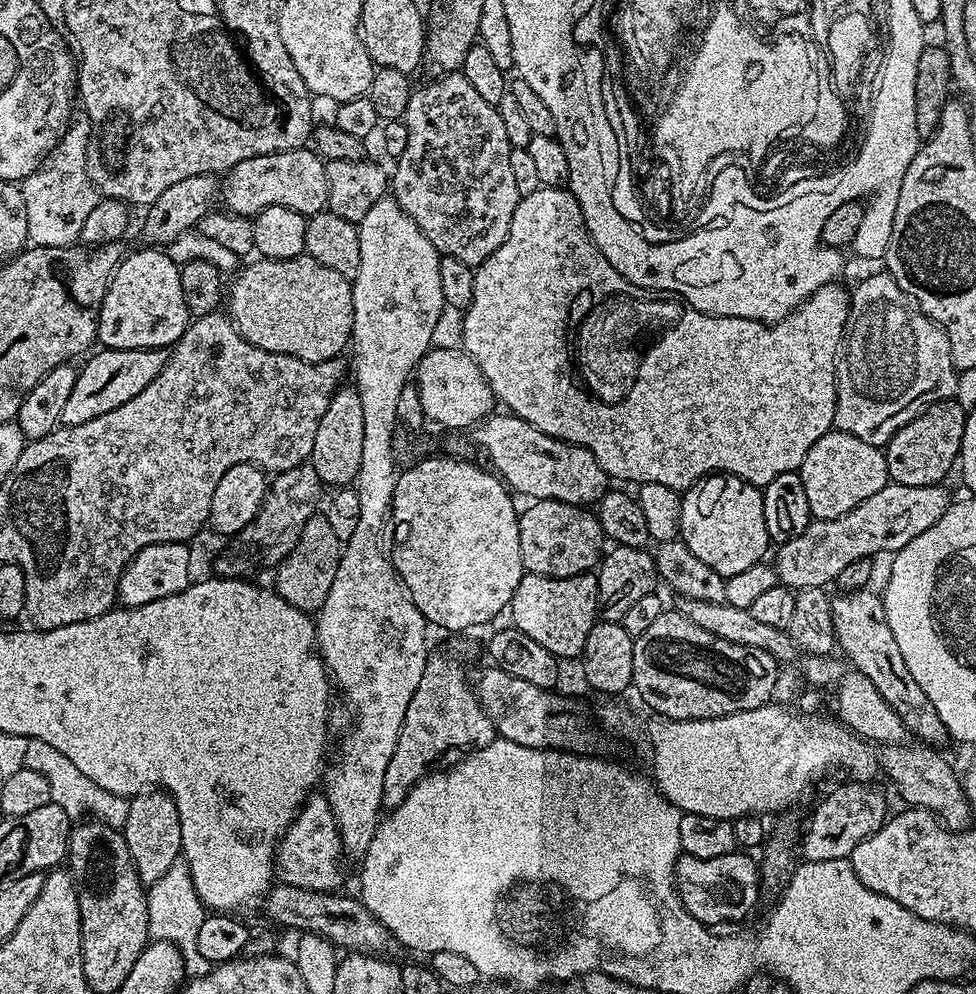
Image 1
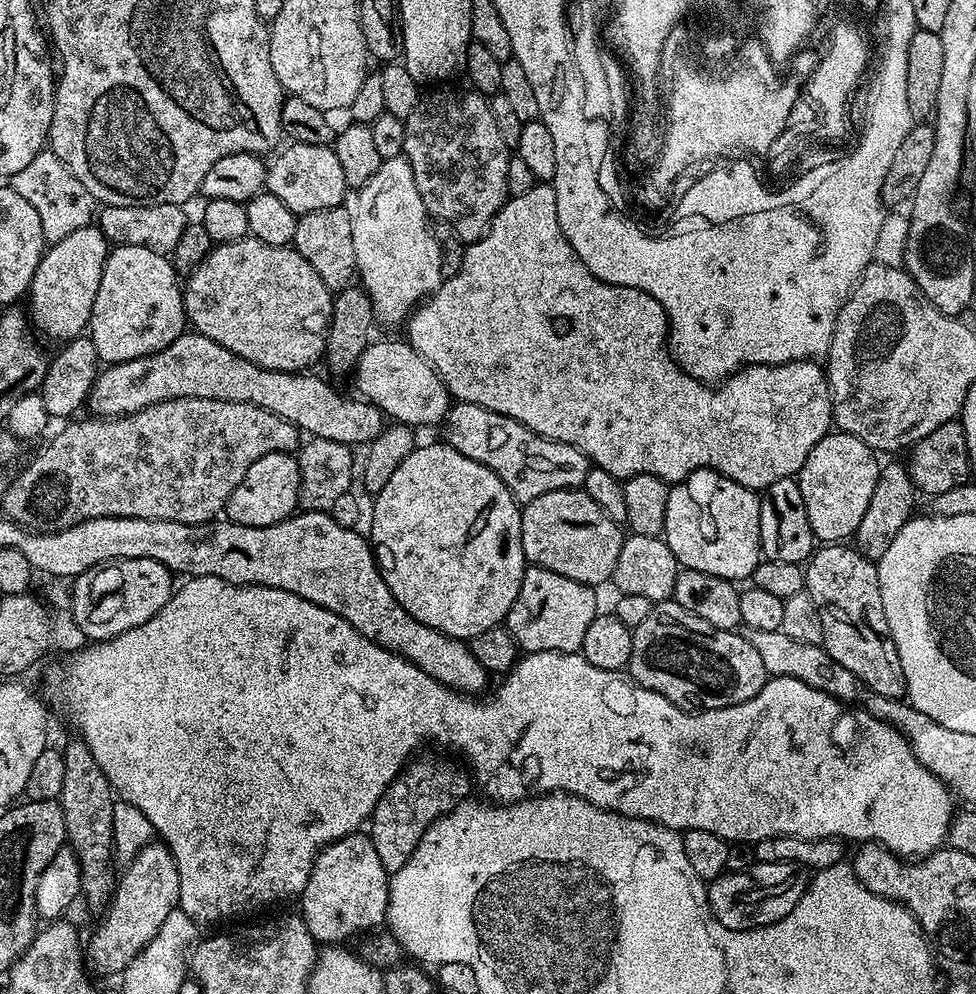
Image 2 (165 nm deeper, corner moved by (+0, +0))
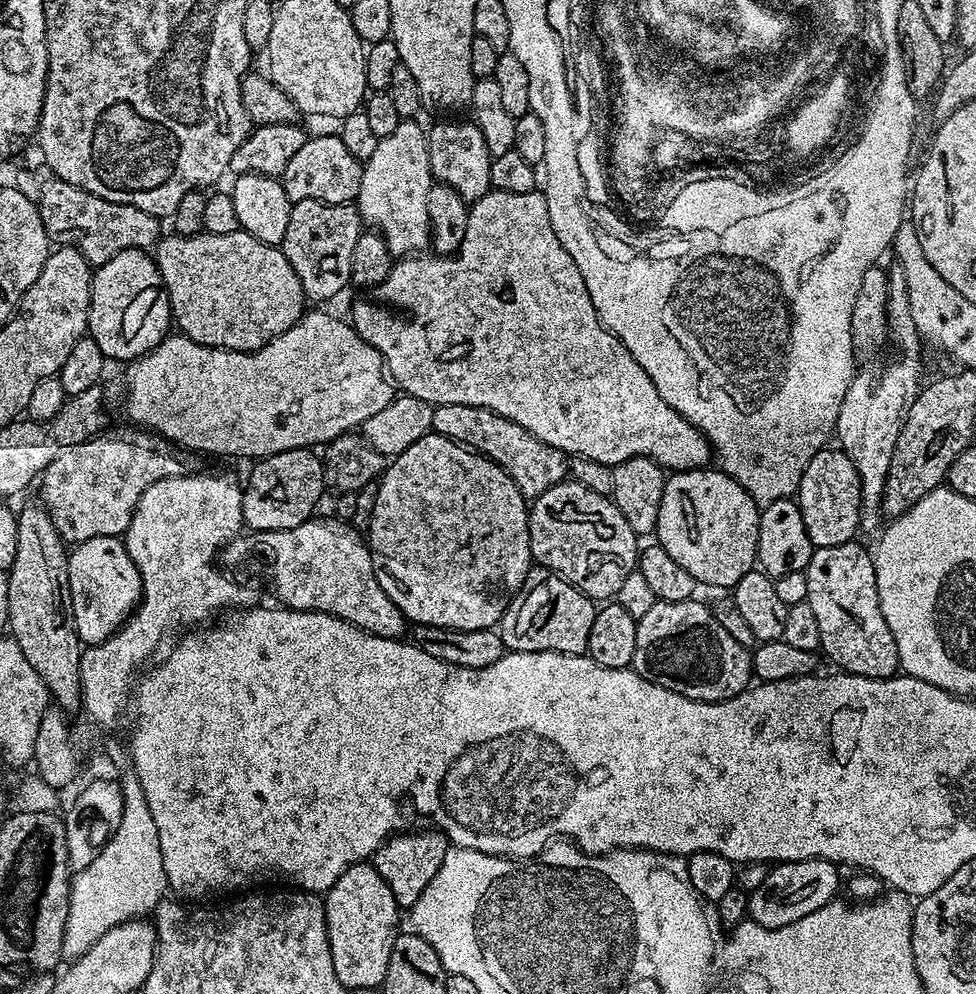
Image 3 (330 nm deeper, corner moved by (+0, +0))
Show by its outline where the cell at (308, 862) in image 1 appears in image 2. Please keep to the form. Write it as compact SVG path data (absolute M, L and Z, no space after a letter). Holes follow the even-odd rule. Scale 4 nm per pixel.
M358 831L325 846L316 856L310 878L306 882L304 891L298 897L299 915L303 916L317 945L340 946L348 942L344 940L350 939L351 936L359 937L361 934L368 934L379 929L388 918L389 879L390 873L384 869L382 861L378 859L378 850L374 850L371 835Z

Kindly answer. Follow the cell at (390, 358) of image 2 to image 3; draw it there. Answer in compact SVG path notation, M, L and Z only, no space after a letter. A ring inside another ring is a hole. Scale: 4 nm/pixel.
M312 310L305 311L304 317L300 319L297 324L290 326L290 330L286 330L280 336L272 337L272 340L266 345L262 346L257 352L235 352L229 348L211 348L210 346L202 346L198 342L194 342L189 336L183 334L169 334L164 337L164 341L156 348L152 348L145 356L139 356L137 360L131 361L127 365L128 368L124 372L124 412L132 419L133 425L139 426L145 430L151 430L157 436L164 436L166 439L172 441L173 444L179 446L181 449L187 450L189 448L192 452L205 452L208 456L249 456L249 461L255 462L263 460L265 456L273 456L274 454L282 454L286 450L294 450L295 448L308 448L309 446L316 446L312 444L320 444L320 446L327 445L329 440L338 438L339 436L351 433L353 430L359 429L366 422L366 418L370 418L373 414L378 414L378 410L382 410L385 406L390 406L390 402L394 398L394 384L390 379L385 366L384 358L378 350L374 350L374 346L370 346L352 329L351 323L347 319L339 320L336 316L331 316L328 312L312 312Z

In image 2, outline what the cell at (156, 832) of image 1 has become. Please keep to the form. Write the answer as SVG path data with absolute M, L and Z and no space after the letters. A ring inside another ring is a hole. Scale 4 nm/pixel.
M153 842L127 863L128 868L119 873L115 893L107 905L108 913L96 928L92 941L87 941L86 956L100 972L120 974L135 956L147 946L162 927L171 911L180 902L178 862L170 854L167 844Z

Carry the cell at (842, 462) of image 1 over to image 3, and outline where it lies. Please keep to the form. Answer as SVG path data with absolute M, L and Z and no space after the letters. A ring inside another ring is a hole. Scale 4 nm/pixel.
M836 446L816 452L800 479L798 503L813 549L849 543L860 532L860 478L851 458Z

